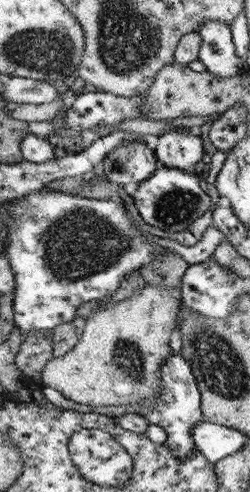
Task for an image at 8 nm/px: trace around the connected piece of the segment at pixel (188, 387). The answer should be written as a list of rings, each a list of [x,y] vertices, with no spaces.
[[[182,350],[178,353],[170,352],[168,358],[161,365],[163,387],[165,387],[165,394],[161,395],[161,398],[157,399],[157,402],[152,403],[150,400],[145,400],[139,406],[104,406],[95,407],[91,405],[76,404],[72,399],[64,396],[60,391],[53,389],[45,385],[43,393],[46,397],[53,401],[55,404],[64,408],[75,408],[78,411],[86,412],[98,412],[110,417],[116,417],[128,415],[129,413],[138,413],[142,417],[145,417],[149,423],[159,425],[164,429],[167,435],[167,444],[173,451],[174,455],[179,458],[189,458],[192,454],[198,453],[196,448],[196,442],[193,439],[192,431],[193,427],[204,421],[203,410],[201,407],[201,391],[200,385],[197,383],[196,377],[193,375],[193,370],[190,367],[189,359],[182,355]]]

